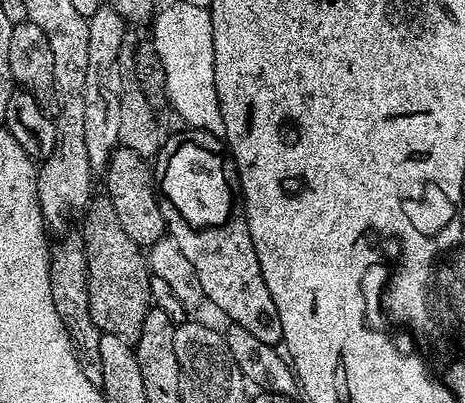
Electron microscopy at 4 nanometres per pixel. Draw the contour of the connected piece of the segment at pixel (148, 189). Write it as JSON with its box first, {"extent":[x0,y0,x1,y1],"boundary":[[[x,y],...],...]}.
{"extent":[104,146,167,246],"boundary":[[[121,146],[115,148],[104,171],[108,198],[124,226],[128,238],[139,246],[149,246],[167,235],[166,219],[158,205],[156,176],[150,173],[147,157]]]}

